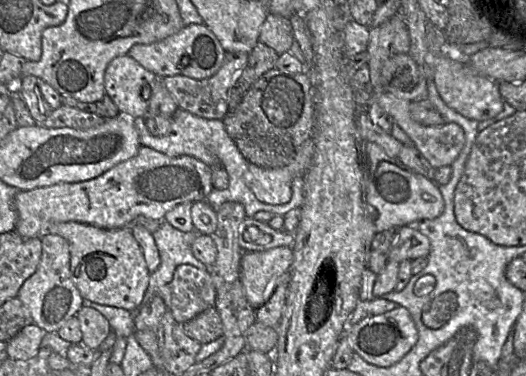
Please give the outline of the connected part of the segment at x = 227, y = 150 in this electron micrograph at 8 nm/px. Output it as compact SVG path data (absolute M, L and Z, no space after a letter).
M178 109L172 117L170 132L166 136L152 135L142 117L133 119L132 122L138 131L141 146L150 147L169 156L192 156L209 166L221 165L225 168L229 175L228 187L222 190L212 189L204 200L215 210L224 203L237 202L243 205L247 218L268 223L273 218L273 214L284 215L290 210L297 209L299 202L303 200L303 190L301 190L301 193L293 193L292 199L285 204L273 205L259 201L244 180L250 164L230 138L220 119L205 119L186 110Z

